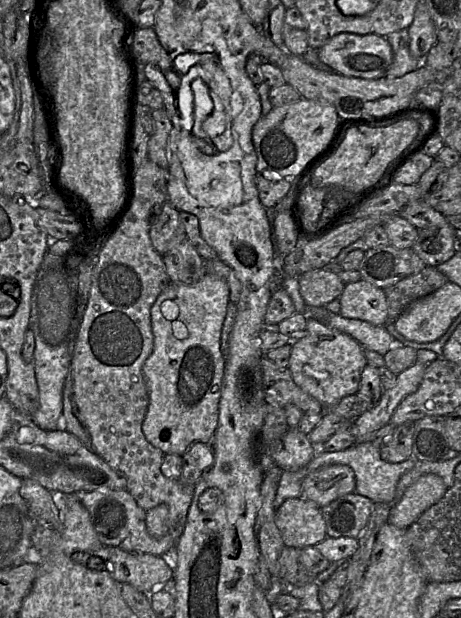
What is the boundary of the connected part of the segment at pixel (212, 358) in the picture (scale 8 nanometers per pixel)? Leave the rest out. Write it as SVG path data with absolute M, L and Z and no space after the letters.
M206 273L190 285L170 282L151 306L154 347L142 367L149 394L142 431L164 454L182 456L192 443L210 443L213 438L225 368L221 332L229 293L226 281Z

